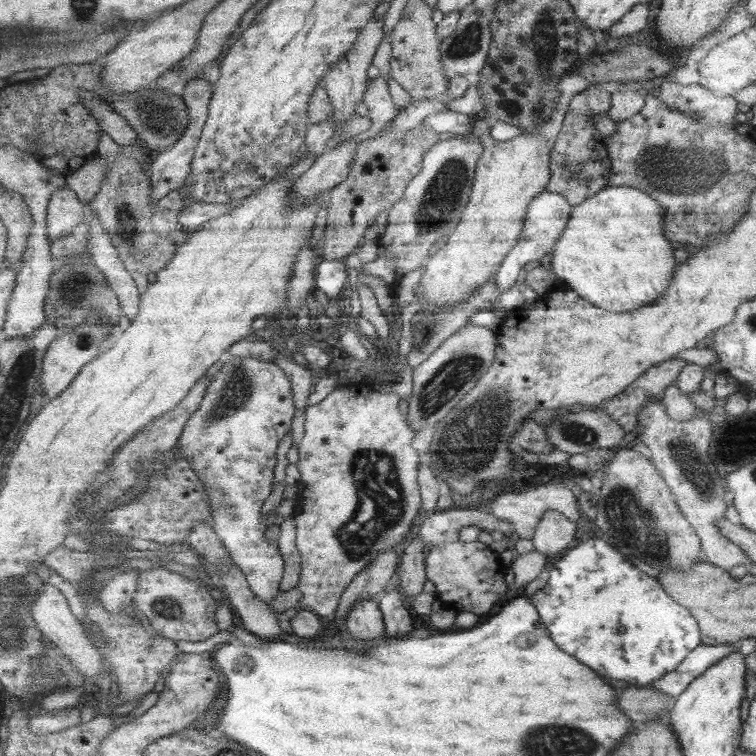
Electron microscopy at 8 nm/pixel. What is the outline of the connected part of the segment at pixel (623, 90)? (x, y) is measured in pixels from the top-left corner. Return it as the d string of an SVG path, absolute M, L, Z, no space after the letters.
M617 84L610 87L611 100L608 117L618 123L636 115L644 107L644 93L642 88Z

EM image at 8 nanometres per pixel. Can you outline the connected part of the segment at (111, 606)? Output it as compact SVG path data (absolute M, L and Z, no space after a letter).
M128 569L112 577L102 591L104 607L108 608L112 613L126 611L126 608L132 605L132 601L138 594L140 575L141 572L137 569Z

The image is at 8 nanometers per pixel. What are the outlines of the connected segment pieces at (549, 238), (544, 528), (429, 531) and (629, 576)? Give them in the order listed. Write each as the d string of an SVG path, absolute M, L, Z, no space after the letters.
M548 189L543 190L532 199L524 219L524 226L522 227L520 238L518 238L518 243L510 250L507 258L502 261L496 274L496 284L498 284L501 292L507 291L515 283L519 283L522 278L520 270L525 264L534 260L540 261L544 255L548 255L554 249L554 243L558 241L560 233L567 226L572 209L573 205L563 198L561 194L550 192Z
M547 510L537 524L531 541L534 551L545 555L556 554L566 550L574 542L574 534L574 521L555 510Z
M453 506L449 509L438 510L436 513L426 514L417 532L427 542L430 549L445 542L459 540L459 532L465 526L476 526L482 531L497 530L503 534L513 532L512 525L484 510Z
M605 537L589 538L572 546L552 565L548 574L546 586L527 598L532 601L556 646L601 676L639 687L649 686L676 670L692 650L701 646L700 629L685 606L674 602L654 578L632 566L626 556L607 543Z

